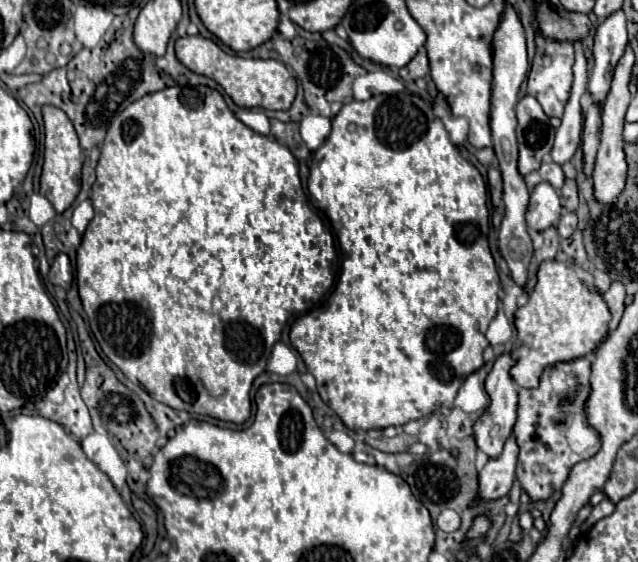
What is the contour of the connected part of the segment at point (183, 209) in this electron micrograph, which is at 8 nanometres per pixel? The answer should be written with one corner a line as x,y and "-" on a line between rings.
172,86
172,88
164,88
160,92
154,92
154,94
146,94
144,98
132,102
130,106
126,106
116,118
114,122
110,124
108,132
106,132
106,138
102,142
102,154
100,154
100,160
98,160
98,166
96,166
96,182
92,186
92,204
94,204
94,218
90,220
86,232
82,234
82,244
80,248
76,250
76,284
78,284
78,294
80,294
80,300
82,300
82,306
84,306
84,312
88,316
88,324
90,324
90,330
96,338
96,342
100,344
102,352
110,358
112,364
116,364
120,368
120,372
130,380
136,380
144,386
144,390
158,402
162,404
168,404
170,408
176,408
176,410
186,410
186,412
194,412
194,414
204,414
204,416
212,416
212,418
218,418
218,420
224,420
224,422
234,422
234,424
244,424
248,418
250,418
250,388
252,388
252,382
258,374
262,374
266,370
266,362
268,362
268,356
272,352
272,346
280,340
280,332
284,328
284,324
298,316
298,314
304,314
310,310
310,306
316,306
324,296
326,292
332,288
334,284
334,278
338,274
338,258
336,258
336,248
334,248
334,238
330,234
330,230
322,224
322,220
310,210
308,202
306,202
306,196
304,196
304,190
302,190
302,184
300,184
300,176
298,176
298,164
296,164
296,158
292,156
292,152
276,142
276,140
270,140
268,136
262,136
262,134
256,134
254,130
250,130
248,126
244,126
232,112
230,108
226,106
224,98
220,96
218,90
214,88
208,88
208,86

